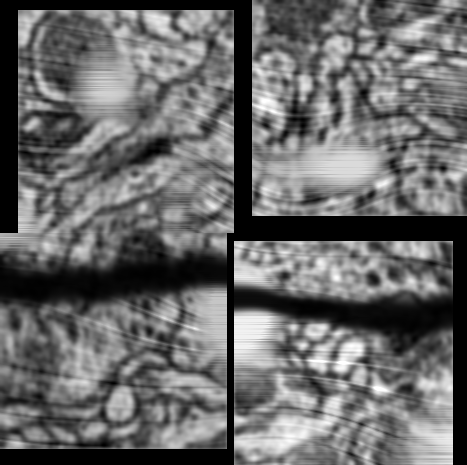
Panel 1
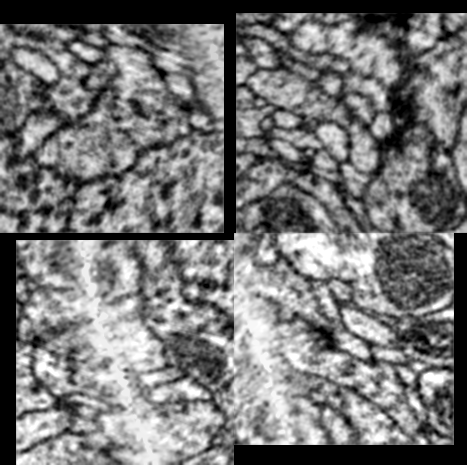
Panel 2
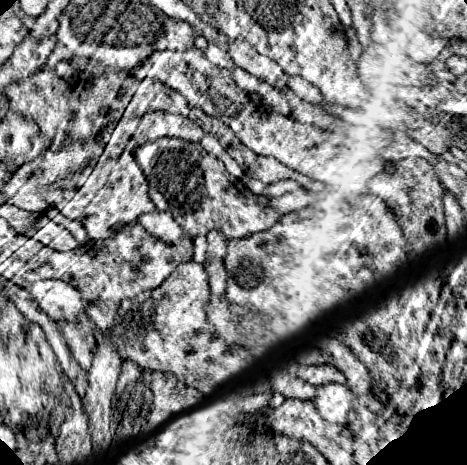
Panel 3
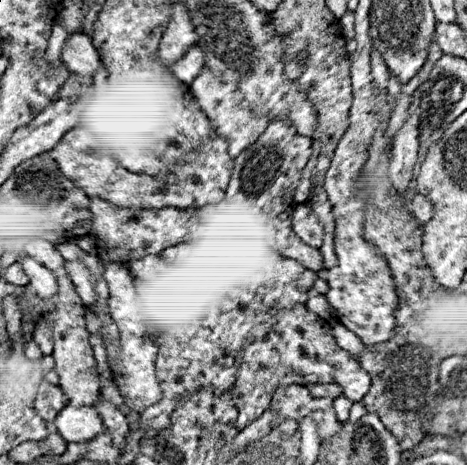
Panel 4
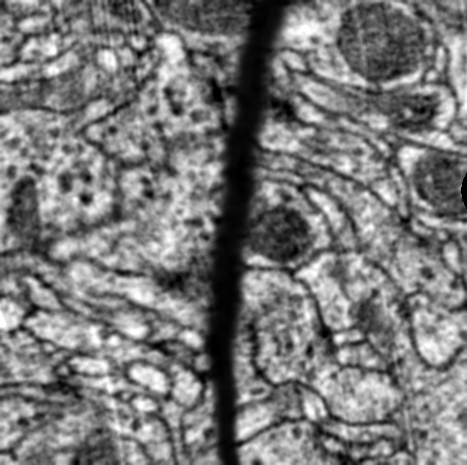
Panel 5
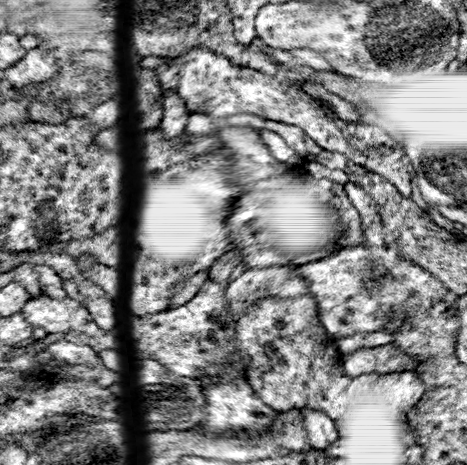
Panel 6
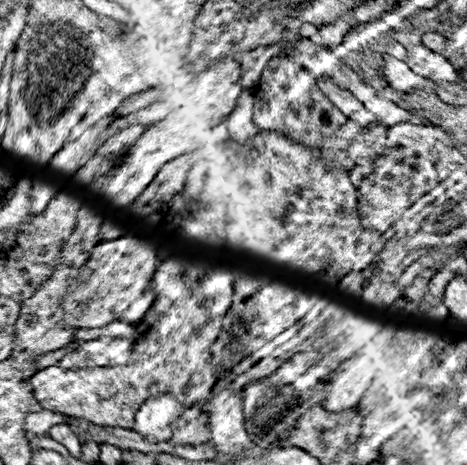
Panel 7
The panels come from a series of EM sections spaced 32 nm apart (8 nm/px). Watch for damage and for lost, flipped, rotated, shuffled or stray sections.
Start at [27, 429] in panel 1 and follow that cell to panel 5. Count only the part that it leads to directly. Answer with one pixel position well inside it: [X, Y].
[386, 448]

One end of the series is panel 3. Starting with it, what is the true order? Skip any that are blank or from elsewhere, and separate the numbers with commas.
3, 7, 6, 5, 2, 4, 1

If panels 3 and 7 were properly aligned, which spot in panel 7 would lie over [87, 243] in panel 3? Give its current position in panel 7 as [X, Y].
[140, 330]

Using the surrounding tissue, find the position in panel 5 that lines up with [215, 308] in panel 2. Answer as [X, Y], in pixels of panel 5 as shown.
[386, 276]

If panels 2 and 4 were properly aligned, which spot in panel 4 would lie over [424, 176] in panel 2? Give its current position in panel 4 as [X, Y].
[55, 203]

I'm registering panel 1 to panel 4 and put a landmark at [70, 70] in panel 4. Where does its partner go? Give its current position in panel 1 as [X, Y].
[136, 402]

